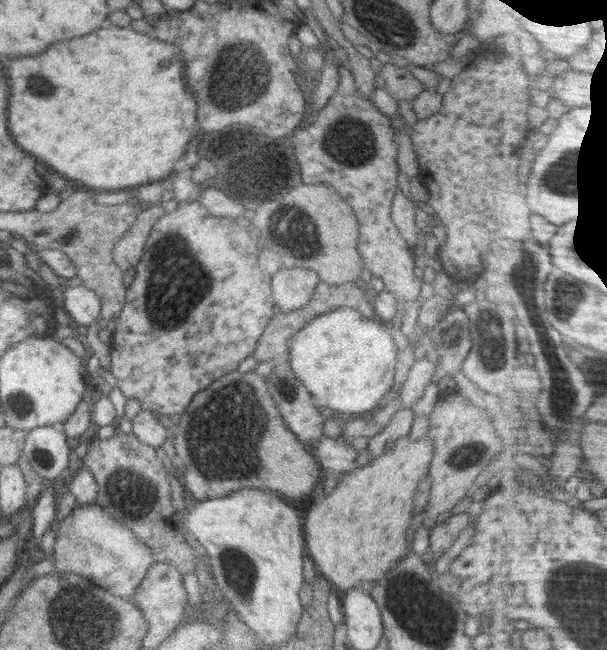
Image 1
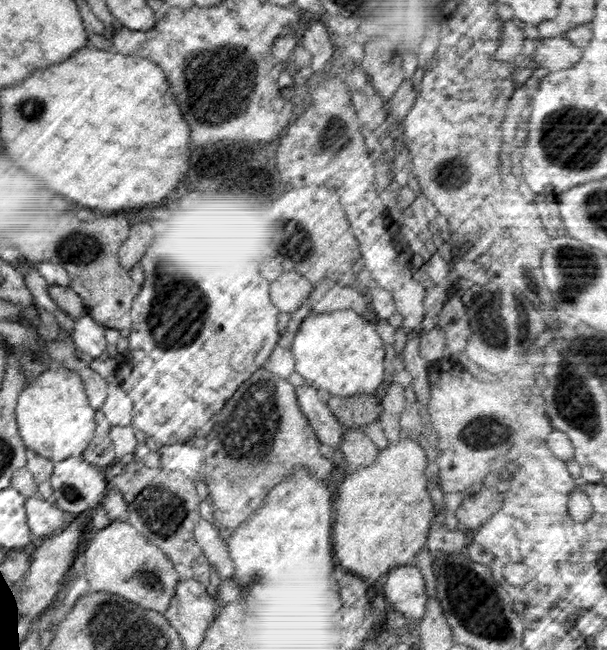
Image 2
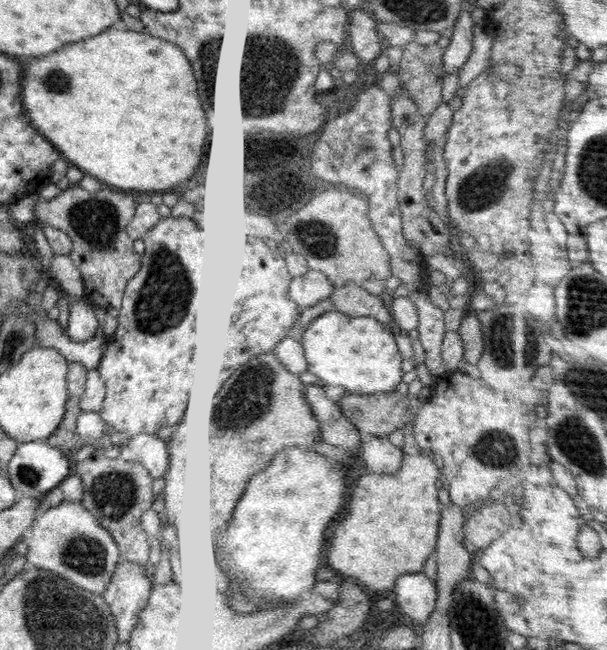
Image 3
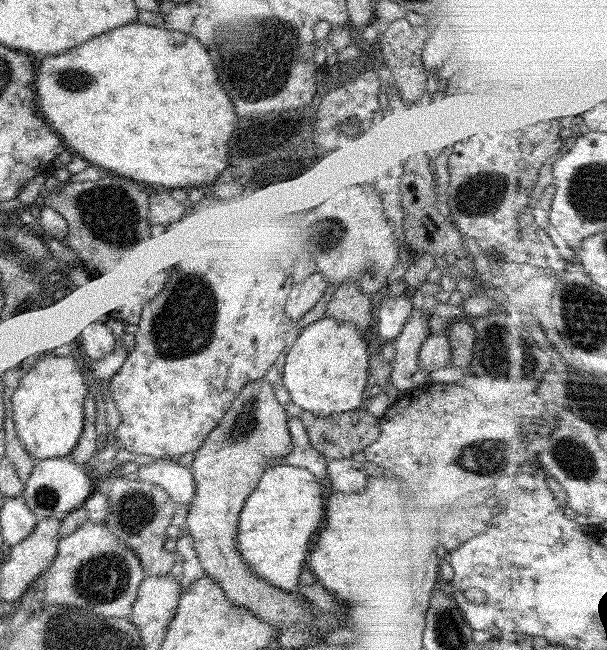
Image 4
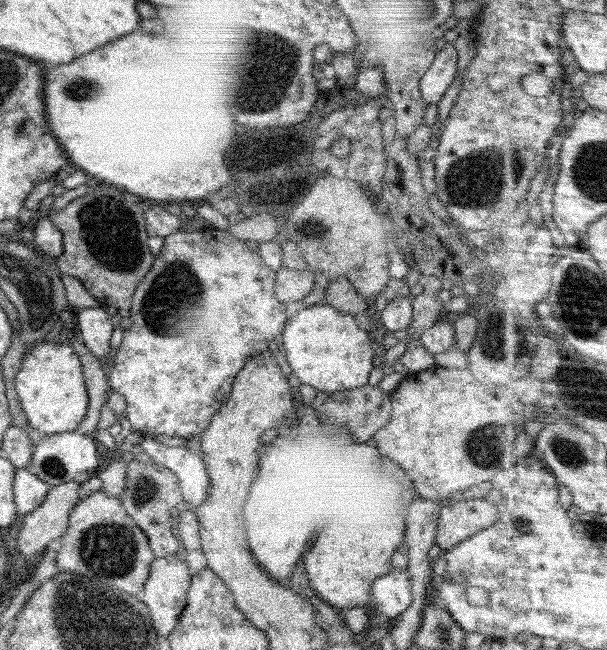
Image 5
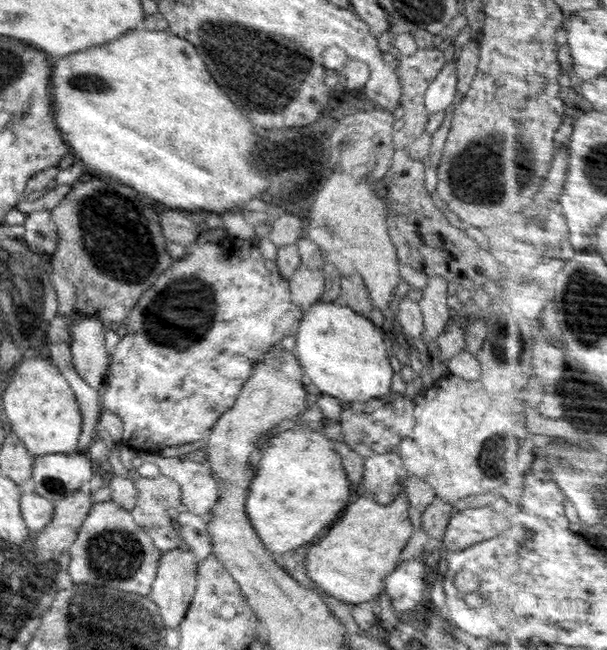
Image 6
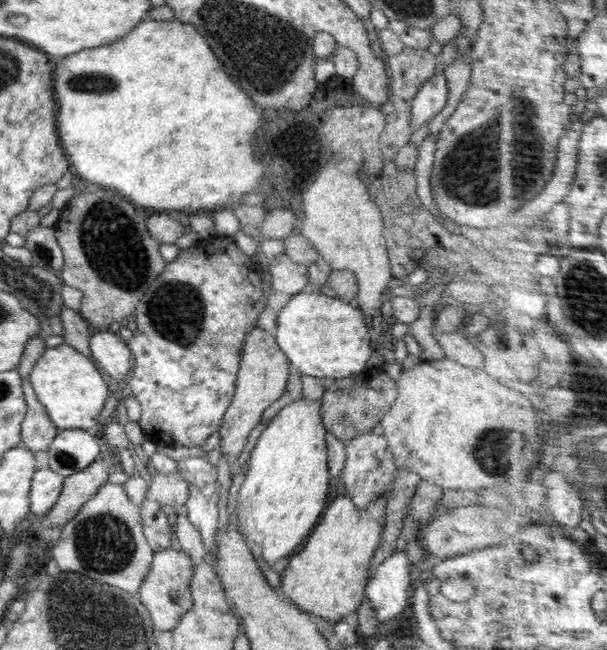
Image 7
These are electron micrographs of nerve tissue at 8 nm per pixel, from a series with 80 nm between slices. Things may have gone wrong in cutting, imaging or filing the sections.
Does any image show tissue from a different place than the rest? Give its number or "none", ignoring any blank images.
none

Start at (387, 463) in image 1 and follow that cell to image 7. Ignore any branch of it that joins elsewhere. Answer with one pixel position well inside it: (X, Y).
(329, 575)

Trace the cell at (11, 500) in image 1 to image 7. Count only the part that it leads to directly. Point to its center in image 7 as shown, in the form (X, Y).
(47, 486)

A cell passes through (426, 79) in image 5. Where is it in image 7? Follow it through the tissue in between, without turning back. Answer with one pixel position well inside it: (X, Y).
(432, 98)

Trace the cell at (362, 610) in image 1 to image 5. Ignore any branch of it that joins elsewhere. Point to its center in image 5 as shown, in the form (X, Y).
(391, 595)

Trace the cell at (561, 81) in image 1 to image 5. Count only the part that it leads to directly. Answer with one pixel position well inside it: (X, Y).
(603, 93)

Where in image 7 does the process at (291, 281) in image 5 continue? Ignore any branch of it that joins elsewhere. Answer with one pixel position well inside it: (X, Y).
(290, 279)

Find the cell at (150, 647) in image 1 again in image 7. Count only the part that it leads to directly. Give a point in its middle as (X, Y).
(167, 593)

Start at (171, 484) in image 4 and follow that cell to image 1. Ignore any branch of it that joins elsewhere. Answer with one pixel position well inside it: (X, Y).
(146, 427)

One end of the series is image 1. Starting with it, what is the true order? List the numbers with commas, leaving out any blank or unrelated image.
1, 2, 3, 4, 5, 6, 7

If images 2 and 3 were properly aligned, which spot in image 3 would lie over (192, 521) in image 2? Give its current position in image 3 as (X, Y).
(141, 508)

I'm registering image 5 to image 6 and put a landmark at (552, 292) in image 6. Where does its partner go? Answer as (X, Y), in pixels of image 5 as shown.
(549, 286)

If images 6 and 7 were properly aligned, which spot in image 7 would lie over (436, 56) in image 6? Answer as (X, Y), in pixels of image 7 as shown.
(423, 55)

